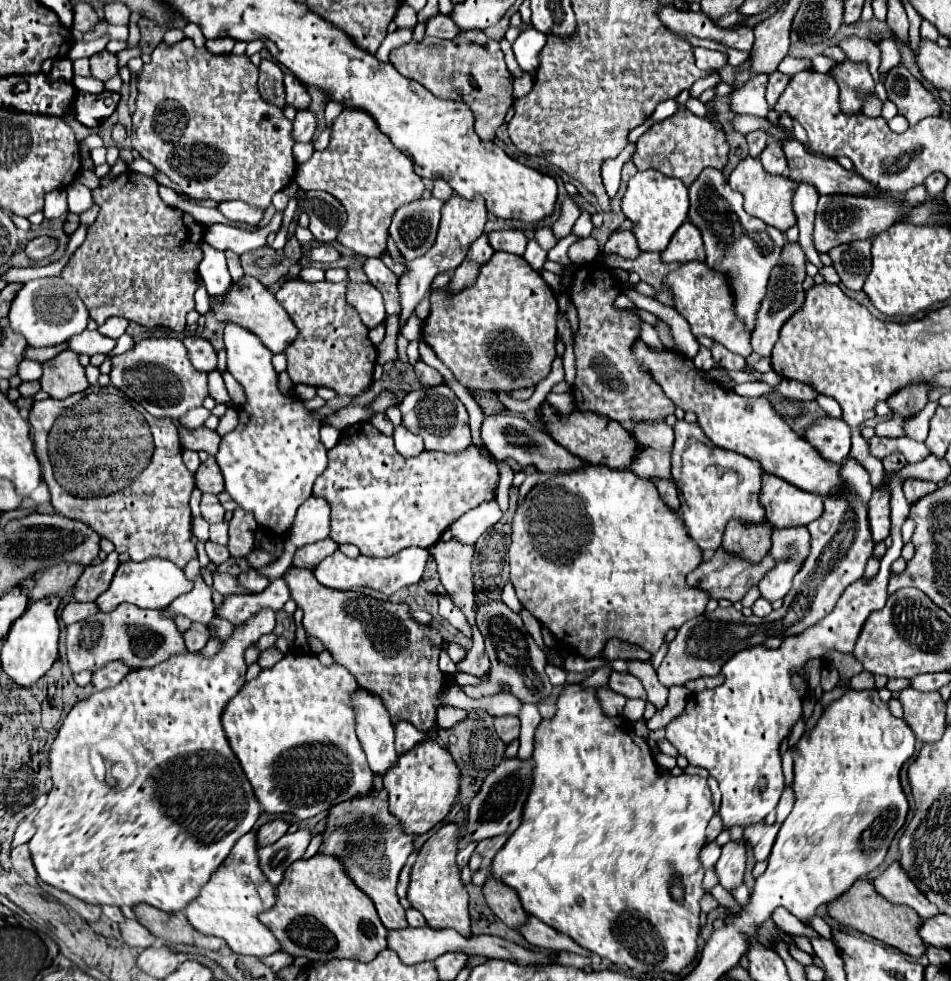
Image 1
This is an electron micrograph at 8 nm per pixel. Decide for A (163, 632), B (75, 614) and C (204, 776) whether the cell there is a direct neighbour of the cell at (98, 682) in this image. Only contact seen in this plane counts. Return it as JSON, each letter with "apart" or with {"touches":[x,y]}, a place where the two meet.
{"A":{"touches":[113,661]},"B":"apart","C":{"touches":[113,686]}}

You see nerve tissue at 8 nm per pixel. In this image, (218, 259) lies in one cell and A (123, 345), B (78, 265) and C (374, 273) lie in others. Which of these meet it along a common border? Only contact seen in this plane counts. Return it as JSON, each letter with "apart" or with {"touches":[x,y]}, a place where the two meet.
{"A":"apart","B":{"touches":[200,259]},"C":"apart"}

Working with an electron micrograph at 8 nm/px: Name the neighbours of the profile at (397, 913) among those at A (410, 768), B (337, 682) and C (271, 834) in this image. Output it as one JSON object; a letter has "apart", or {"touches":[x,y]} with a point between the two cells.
{"A":{"touches":[394,815]},"B":{"touches":[350,799]},"C":"apart"}

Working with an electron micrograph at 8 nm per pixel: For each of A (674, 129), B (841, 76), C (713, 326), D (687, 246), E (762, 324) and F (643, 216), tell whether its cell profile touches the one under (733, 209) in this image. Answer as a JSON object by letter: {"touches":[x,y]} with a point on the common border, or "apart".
{"A":{"touches":[704,169]},"B":"apart","C":{"touches":[732,294]},"D":{"touches":[700,236]},"E":{"touches":[767,285]},"F":{"touches":[688,202]}}

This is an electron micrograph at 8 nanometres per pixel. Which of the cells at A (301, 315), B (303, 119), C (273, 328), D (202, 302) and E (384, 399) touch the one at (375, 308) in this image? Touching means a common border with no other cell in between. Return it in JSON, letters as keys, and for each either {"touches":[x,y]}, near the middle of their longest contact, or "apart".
{"A":{"touches":[355,308]},"B":"apart","C":"apart","D":"apart","E":"apart"}

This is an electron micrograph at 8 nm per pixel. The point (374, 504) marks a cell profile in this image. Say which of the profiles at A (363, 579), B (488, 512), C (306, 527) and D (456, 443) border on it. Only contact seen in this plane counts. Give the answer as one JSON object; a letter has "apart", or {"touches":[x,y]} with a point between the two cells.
{"A":{"touches":[395,553]},"B":{"touches":[469,510]},"C":{"touches":[330,510]},"D":{"touches":[448,453]}}

